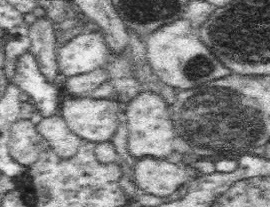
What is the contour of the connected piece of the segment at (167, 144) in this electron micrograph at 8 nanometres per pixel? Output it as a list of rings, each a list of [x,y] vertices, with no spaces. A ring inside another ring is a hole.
[[[141,92],[123,107],[128,120],[127,150],[130,155],[137,157],[136,161],[141,161],[142,158],[169,159],[173,153],[175,135],[171,130],[170,110],[174,102],[175,99],[167,107],[165,100],[157,97],[157,94]]]

